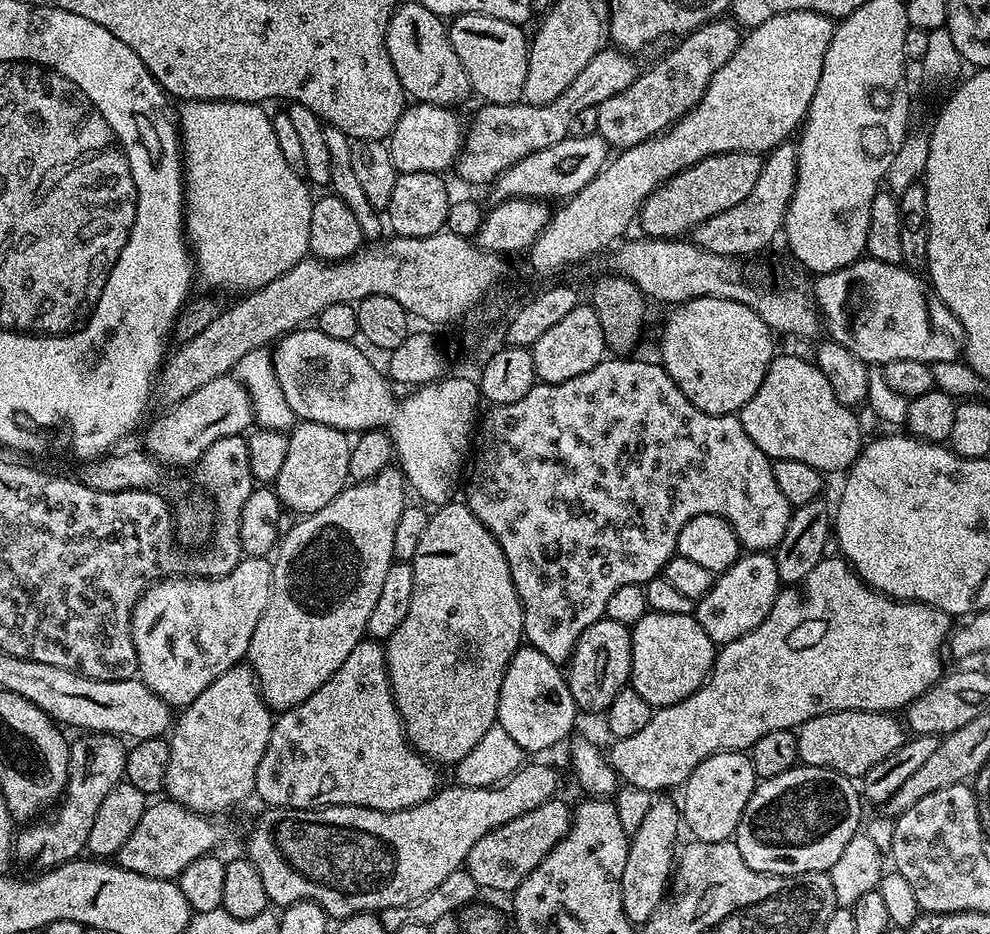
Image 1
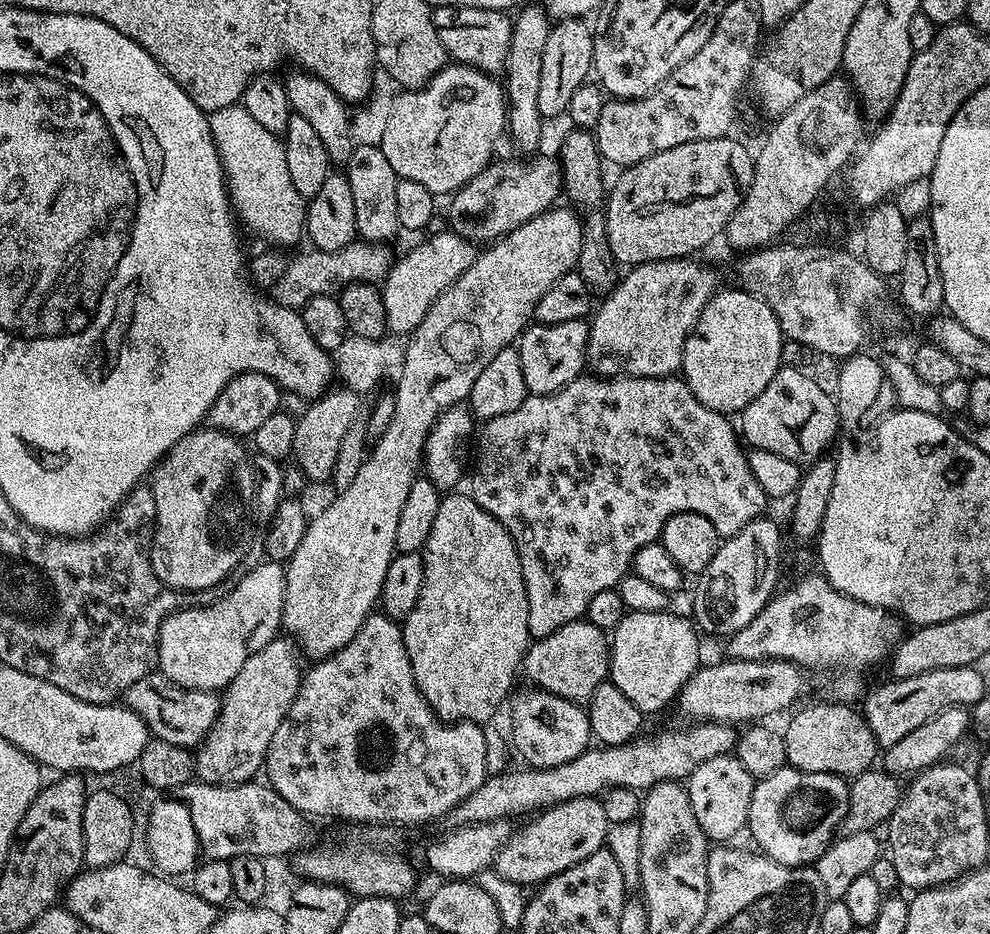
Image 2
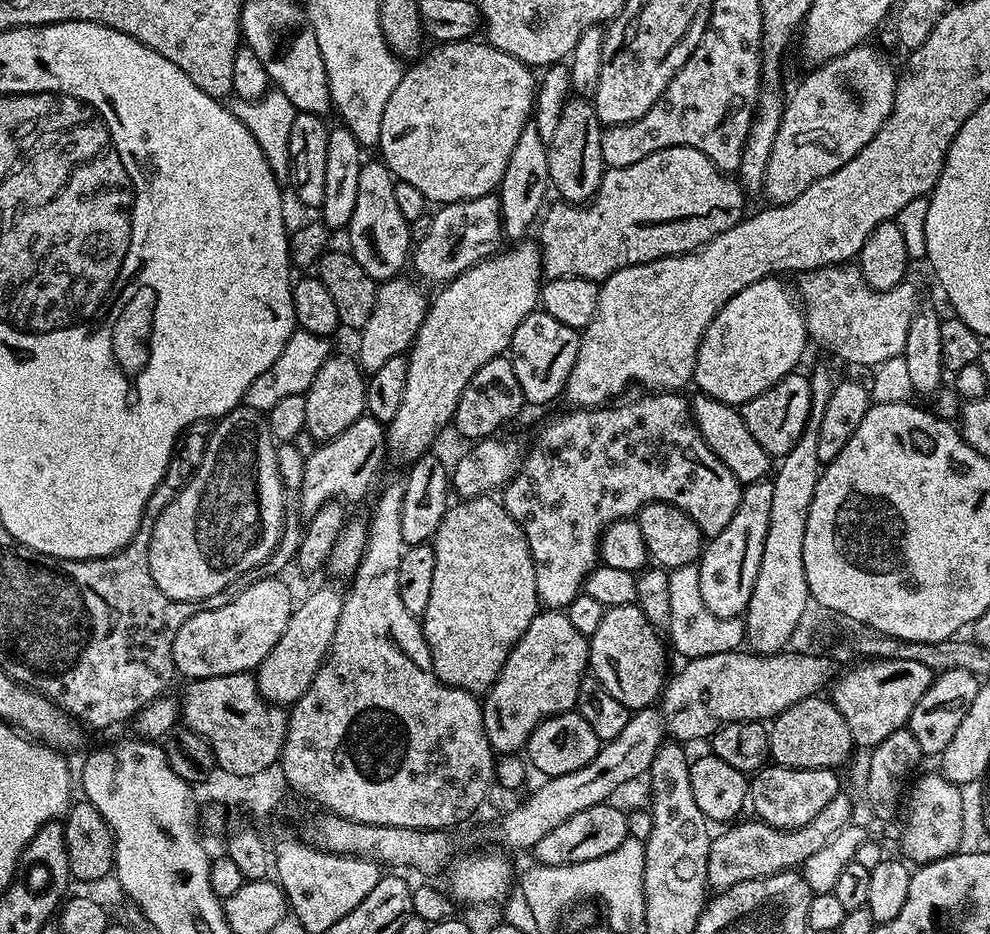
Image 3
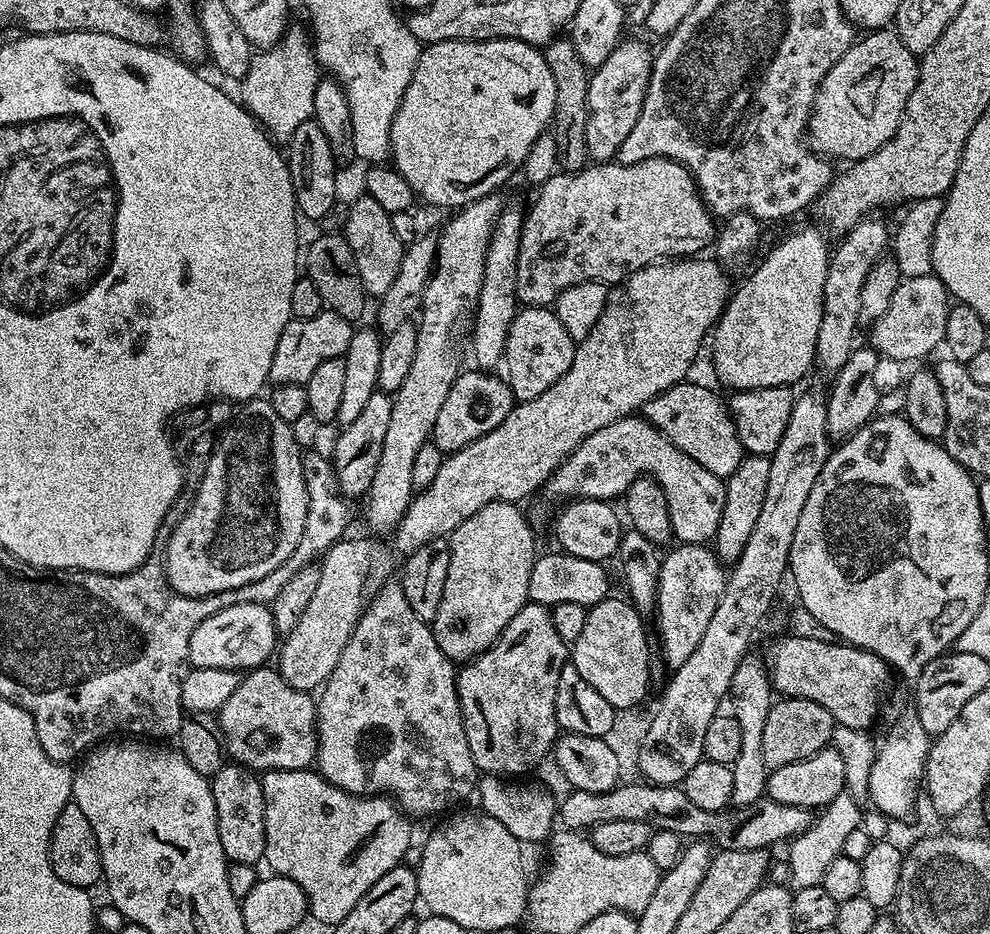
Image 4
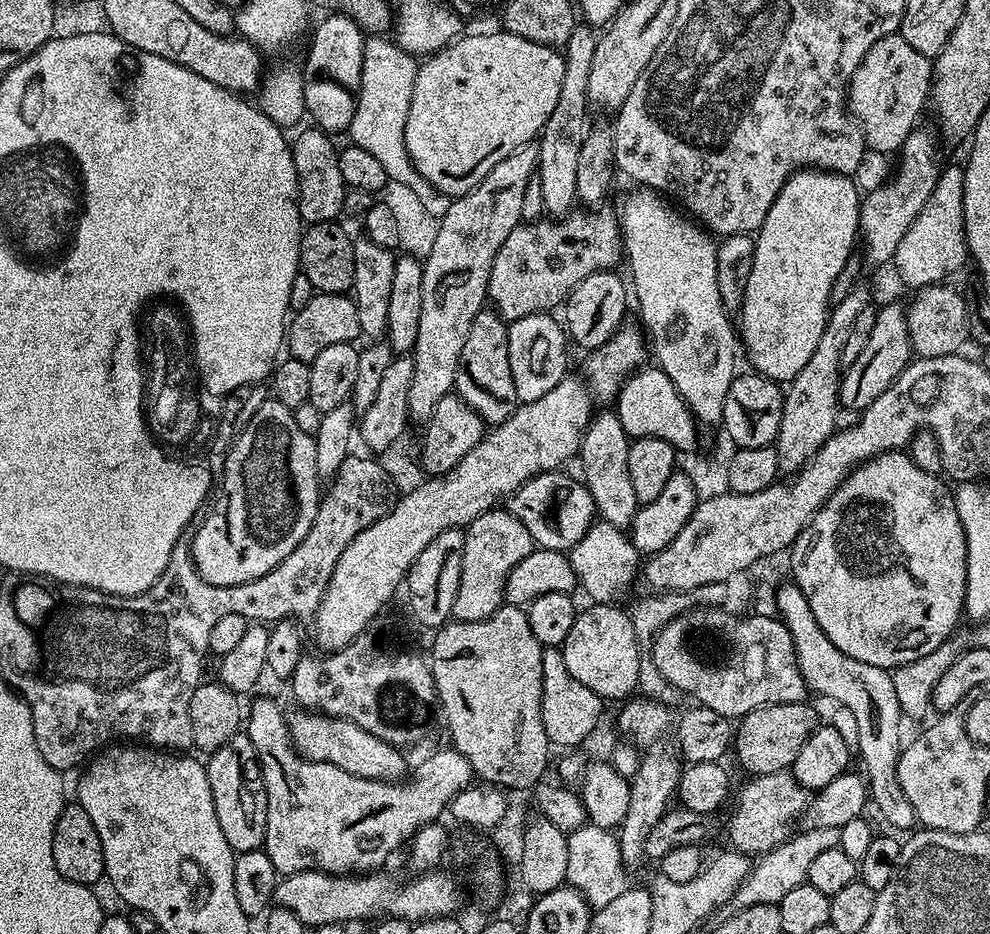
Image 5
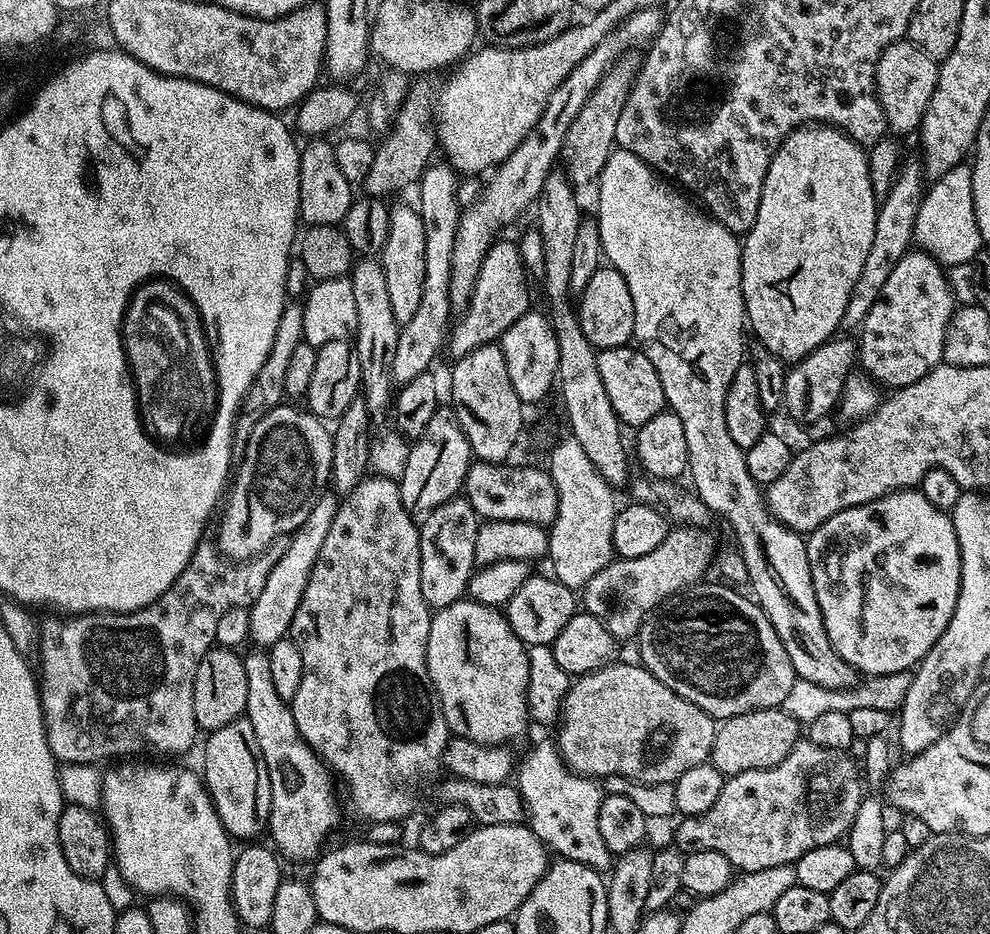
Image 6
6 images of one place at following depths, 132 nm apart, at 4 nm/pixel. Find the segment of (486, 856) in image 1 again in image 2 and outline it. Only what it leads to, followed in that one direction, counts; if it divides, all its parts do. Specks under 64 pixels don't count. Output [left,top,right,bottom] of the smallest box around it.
[494,796,610,886]

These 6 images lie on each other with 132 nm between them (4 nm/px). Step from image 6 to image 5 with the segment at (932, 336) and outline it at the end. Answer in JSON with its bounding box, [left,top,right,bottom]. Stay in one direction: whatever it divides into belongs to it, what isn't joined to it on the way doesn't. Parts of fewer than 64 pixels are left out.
[839,304,913,414]

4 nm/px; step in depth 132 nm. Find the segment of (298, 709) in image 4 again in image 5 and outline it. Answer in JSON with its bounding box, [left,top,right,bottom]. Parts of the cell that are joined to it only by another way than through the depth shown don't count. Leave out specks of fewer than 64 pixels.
[287,710,410,782]

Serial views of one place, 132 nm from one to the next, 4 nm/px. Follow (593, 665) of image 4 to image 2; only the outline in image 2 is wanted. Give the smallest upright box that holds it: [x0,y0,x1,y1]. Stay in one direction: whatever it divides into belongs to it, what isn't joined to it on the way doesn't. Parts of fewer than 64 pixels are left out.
[608,610,701,714]

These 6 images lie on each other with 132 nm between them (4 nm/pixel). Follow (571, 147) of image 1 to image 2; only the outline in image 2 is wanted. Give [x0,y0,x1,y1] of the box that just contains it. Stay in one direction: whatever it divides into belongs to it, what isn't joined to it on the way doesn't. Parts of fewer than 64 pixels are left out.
[446,154,562,246]

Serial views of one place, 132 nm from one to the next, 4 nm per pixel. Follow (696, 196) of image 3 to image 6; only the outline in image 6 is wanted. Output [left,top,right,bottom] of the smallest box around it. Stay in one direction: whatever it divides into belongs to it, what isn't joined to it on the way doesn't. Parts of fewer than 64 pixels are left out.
[446,239,530,358]

